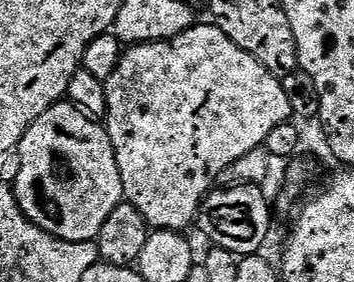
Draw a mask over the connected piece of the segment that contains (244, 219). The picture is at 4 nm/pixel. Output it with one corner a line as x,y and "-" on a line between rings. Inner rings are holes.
226,186
213,189
200,204
198,229
210,236
213,246
221,246
237,256
258,254
272,230
272,210
259,186

